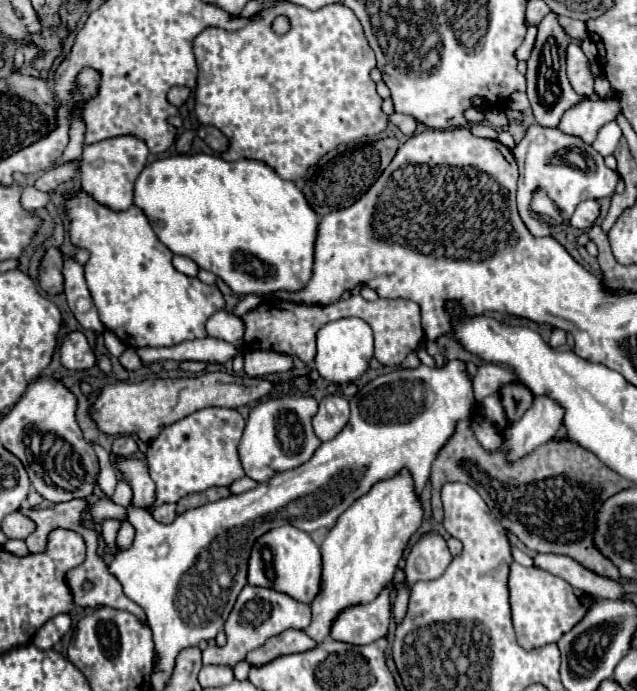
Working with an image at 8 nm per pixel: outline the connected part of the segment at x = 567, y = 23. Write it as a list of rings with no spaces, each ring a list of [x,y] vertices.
[[[558,17],[560,25],[564,25],[564,31],[572,37],[572,39],[586,39],[588,37],[588,31],[586,31],[586,25],[582,21],[576,21],[576,19],[570,19],[570,17]]]

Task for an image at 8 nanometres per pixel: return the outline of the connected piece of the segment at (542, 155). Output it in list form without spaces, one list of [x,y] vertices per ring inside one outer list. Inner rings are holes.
[[[530,125],[526,129],[524,139],[512,149],[516,163],[520,167],[520,179],[518,179],[518,211],[526,227],[534,237],[546,237],[552,235],[560,229],[564,229],[576,209],[576,205],[582,199],[604,199],[614,193],[614,187],[618,183],[618,173],[608,169],[604,165],[604,157],[596,153],[596,149],[580,137],[572,137],[568,133],[560,133],[558,127],[540,127],[540,125]],[[542,189],[548,193],[548,197],[556,203],[562,215],[562,223],[558,227],[548,225],[542,221],[540,215],[530,211],[530,201],[532,195]]]

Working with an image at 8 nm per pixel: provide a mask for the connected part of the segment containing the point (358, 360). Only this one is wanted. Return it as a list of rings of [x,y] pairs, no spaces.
[[[338,319],[324,325],[318,331],[318,353],[316,353],[316,371],[338,385],[346,385],[356,381],[368,369],[372,359],[374,345],[372,345],[372,329],[362,319]]]

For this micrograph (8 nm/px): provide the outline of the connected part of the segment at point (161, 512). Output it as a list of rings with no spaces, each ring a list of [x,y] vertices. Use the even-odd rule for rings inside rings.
[[[160,505],[154,509],[152,517],[158,519],[160,523],[172,523],[176,519],[176,507],[174,505]]]

